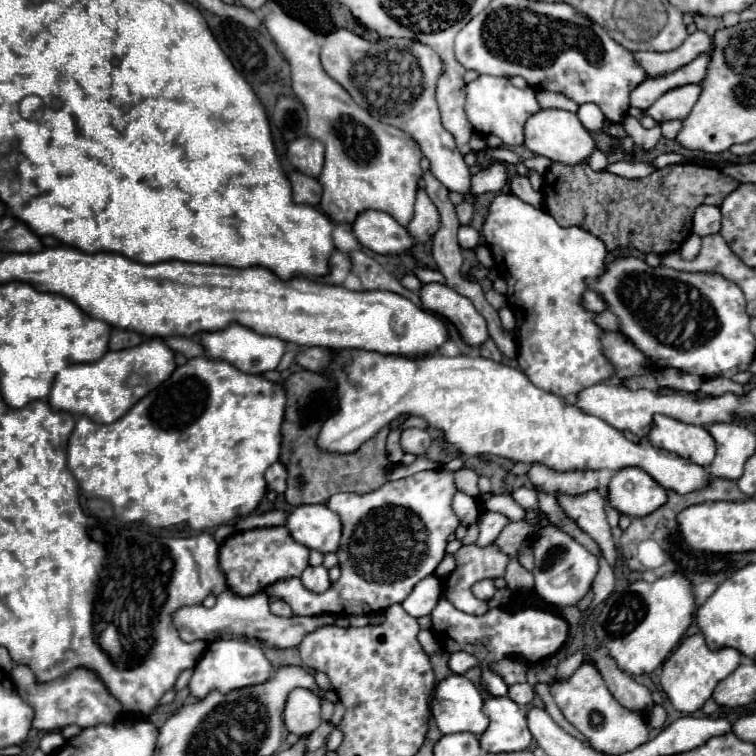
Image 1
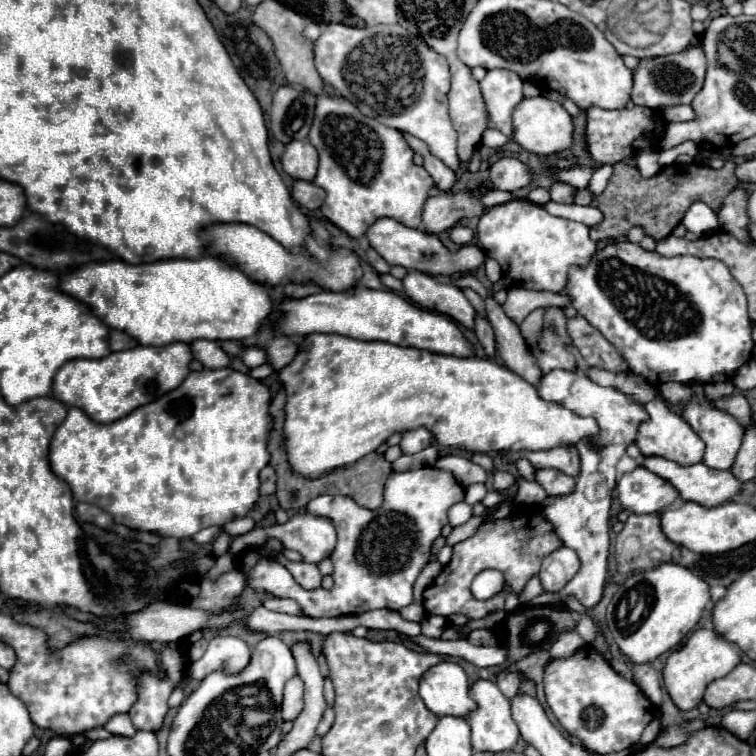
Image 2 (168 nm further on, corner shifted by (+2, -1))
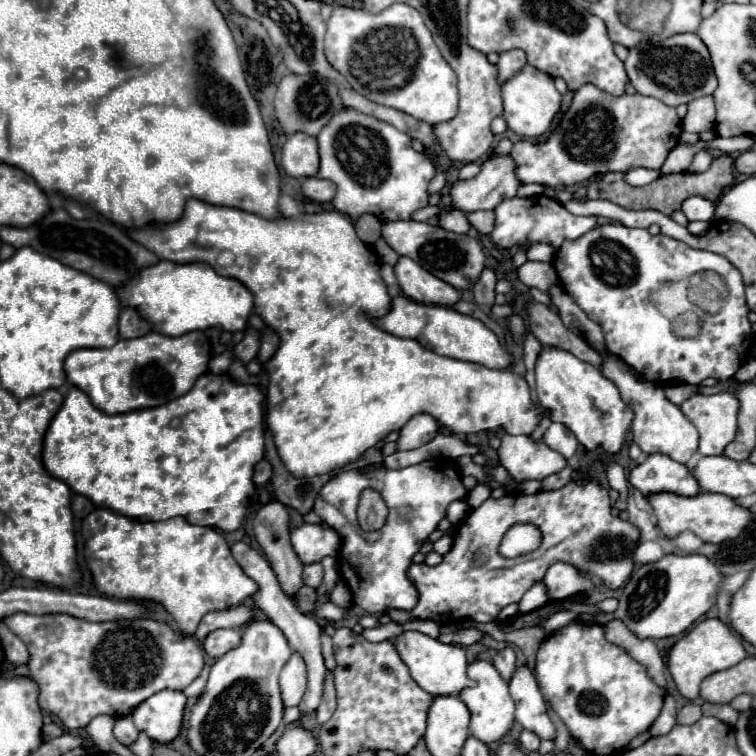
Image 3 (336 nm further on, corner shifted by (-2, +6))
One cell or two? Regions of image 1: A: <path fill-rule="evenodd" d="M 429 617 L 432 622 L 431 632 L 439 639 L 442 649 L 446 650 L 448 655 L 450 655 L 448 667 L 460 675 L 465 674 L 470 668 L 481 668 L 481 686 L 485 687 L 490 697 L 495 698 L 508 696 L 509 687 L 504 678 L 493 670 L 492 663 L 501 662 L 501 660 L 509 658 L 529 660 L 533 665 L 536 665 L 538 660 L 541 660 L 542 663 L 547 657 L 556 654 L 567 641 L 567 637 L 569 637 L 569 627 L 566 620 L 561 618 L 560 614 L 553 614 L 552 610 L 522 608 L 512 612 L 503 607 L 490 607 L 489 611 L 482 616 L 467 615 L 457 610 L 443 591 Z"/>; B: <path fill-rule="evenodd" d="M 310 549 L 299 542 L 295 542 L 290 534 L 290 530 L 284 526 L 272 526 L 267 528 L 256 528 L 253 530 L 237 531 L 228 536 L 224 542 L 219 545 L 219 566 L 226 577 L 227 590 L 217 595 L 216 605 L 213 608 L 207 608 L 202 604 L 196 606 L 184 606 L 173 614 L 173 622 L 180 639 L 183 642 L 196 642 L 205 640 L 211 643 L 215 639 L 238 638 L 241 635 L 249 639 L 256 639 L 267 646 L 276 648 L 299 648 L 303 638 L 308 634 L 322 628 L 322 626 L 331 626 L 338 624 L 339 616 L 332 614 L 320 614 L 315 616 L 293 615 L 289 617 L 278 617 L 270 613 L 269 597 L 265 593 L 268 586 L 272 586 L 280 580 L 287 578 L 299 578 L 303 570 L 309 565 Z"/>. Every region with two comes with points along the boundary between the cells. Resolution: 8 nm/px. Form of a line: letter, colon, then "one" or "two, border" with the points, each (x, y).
A: two, border (450, 655), (456, 651), (465, 651), (478, 661), (479, 666)
B: two, border (227, 589), (229, 588), (242, 596), (252, 595), (260, 591), (264, 592)

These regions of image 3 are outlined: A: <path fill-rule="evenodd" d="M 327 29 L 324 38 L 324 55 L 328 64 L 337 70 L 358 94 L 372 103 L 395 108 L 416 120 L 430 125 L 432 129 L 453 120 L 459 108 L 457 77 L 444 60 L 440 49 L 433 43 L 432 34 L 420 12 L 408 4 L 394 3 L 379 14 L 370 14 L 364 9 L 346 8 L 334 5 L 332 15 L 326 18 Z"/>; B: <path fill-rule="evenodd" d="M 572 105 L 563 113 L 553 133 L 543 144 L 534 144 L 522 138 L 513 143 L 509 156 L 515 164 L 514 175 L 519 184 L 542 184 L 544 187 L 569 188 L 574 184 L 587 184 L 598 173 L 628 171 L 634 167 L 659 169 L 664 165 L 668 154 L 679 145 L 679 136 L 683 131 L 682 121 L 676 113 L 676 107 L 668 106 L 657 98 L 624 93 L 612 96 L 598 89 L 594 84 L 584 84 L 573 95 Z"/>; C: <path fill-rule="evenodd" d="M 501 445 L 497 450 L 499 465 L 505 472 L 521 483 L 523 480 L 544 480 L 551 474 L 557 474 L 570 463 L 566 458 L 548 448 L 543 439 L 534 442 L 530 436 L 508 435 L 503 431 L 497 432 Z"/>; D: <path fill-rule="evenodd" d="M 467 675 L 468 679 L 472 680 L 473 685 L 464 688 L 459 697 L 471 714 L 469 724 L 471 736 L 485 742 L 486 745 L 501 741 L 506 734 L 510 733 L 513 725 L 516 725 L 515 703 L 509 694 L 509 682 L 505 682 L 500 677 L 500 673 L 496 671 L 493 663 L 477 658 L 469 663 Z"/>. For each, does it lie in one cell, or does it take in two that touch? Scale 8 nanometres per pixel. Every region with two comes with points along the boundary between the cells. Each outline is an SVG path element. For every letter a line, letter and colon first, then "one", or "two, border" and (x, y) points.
A: one
B: one
C: one
D: one

